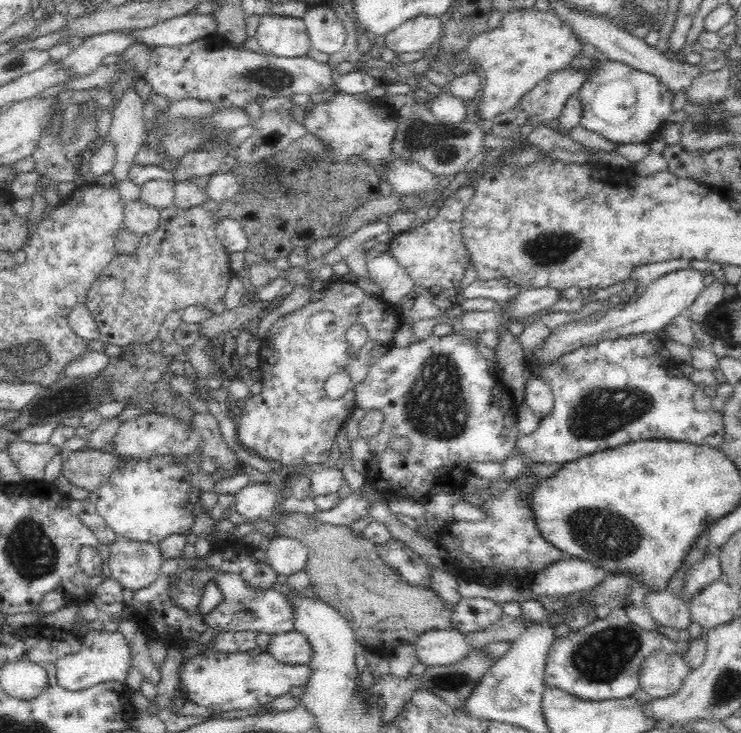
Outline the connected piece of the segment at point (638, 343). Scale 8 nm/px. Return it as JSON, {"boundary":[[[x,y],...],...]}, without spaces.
{"boundary":[[[657,333],[603,339],[574,348],[572,352],[564,352],[550,364],[542,364],[542,368],[538,368],[538,377],[550,385],[552,410],[546,416],[538,415],[538,428],[532,434],[520,434],[515,446],[523,450],[528,464],[562,465],[594,452],[654,439],[675,440],[720,449],[725,439],[723,413],[712,409],[700,412],[694,408],[692,398],[696,389],[680,368],[682,364],[670,355],[665,342]]]}

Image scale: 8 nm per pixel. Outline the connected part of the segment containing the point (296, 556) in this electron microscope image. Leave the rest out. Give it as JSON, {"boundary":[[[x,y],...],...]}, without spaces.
{"boundary":[[[276,534],[266,551],[267,562],[277,575],[289,577],[306,568],[308,549],[298,539]]]}

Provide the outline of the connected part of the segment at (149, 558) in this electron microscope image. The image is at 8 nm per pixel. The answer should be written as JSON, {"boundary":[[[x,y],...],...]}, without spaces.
{"boundary":[[[118,535],[109,544],[107,562],[111,578],[123,588],[140,590],[152,584],[159,577],[162,561],[159,543],[138,542]]]}

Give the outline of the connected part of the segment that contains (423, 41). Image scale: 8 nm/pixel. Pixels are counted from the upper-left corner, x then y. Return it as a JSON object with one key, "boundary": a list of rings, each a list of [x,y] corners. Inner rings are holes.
{"boundary":[[[420,15],[384,35],[383,46],[398,52],[420,52],[442,35],[443,17]]]}

